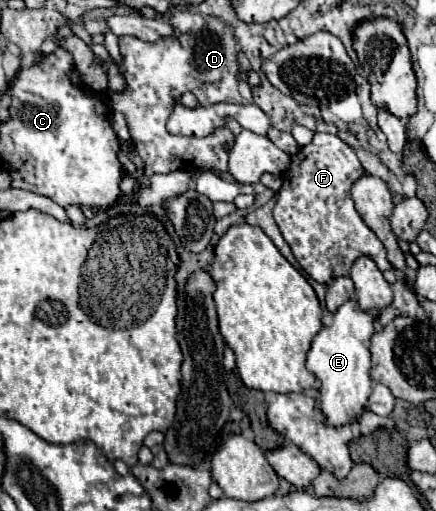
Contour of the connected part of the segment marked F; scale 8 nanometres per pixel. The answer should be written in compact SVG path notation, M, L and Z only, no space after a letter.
M314 133L314 139L300 147L296 155L292 155L292 165L284 173L284 183L282 189L276 195L276 205L274 205L274 219L278 229L282 231L284 239L292 247L294 257L298 259L300 267L318 283L328 283L334 275L350 275L350 267L358 255L368 255L374 259L380 271L392 269L386 249L376 237L376 233L362 221L360 213L354 207L354 201L350 197L350 187L356 179L364 175L364 167L360 165L356 153L350 149L346 141L342 141L338 135L330 133Z

